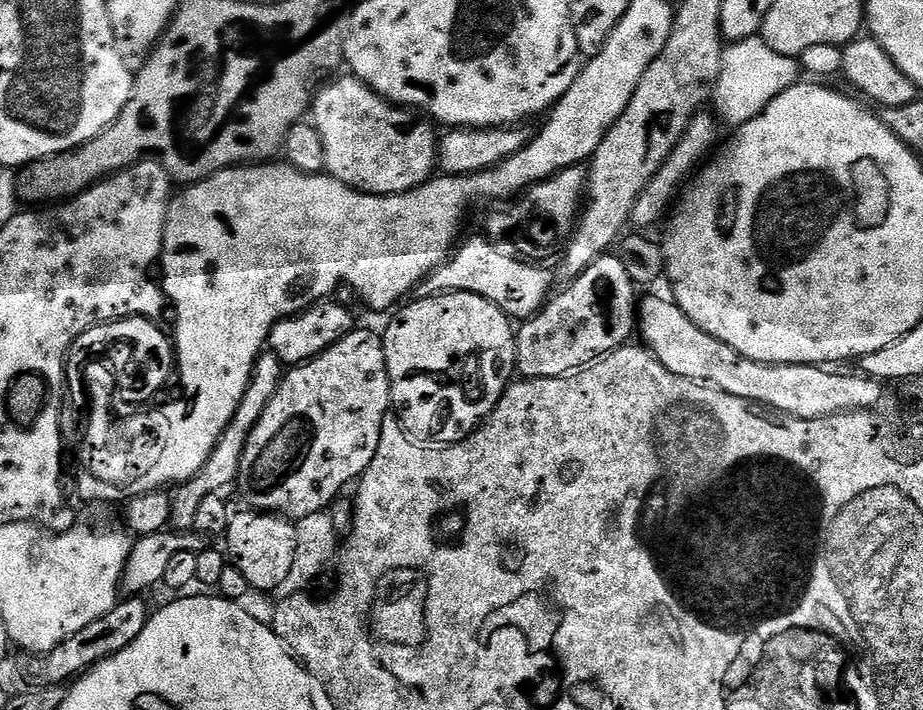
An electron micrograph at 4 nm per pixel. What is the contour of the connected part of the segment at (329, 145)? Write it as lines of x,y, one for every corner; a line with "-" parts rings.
351,74
335,80
317,91
310,109
311,123
322,138
327,175
372,196
396,196
426,183
438,164
437,129
415,111
382,99

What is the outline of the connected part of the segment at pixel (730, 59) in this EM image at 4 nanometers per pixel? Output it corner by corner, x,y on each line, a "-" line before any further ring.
759,34
729,43
722,54
722,70
714,89
715,115
731,126
750,122
758,118
758,114
762,114
766,106
778,98
778,94
786,94
786,90
797,84
801,76
799,59
770,50
764,37

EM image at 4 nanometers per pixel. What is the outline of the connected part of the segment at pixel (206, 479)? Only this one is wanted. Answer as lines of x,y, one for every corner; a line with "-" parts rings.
271,354
261,355
260,359
256,361
256,369
252,371
252,382
249,384
246,394
234,414
234,418
226,426
224,433
218,438
218,442
214,446
206,466
202,466
202,470
198,470
198,474
193,480
188,480
185,484
179,485
171,493
172,518
170,524
175,531
193,531
194,517
199,504
202,502
202,498
217,495
221,490
224,490
220,488
226,487
227,484
229,486
235,485
246,442
250,438
258,418
262,418
262,410
266,410
270,398
274,398
276,388
280,385
281,379
282,365
280,359

